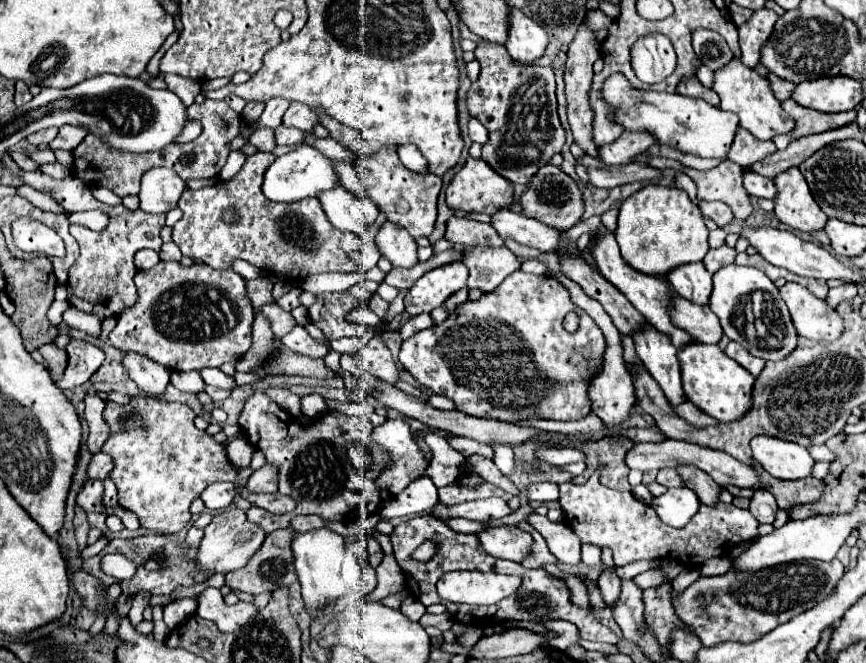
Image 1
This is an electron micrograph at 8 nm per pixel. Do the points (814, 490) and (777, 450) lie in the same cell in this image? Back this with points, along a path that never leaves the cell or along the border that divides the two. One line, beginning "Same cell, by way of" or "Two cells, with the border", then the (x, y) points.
Two cells, with the border (754, 463), (759, 463), (765, 472), (768, 472), (777, 480), (800, 480), (812, 476)

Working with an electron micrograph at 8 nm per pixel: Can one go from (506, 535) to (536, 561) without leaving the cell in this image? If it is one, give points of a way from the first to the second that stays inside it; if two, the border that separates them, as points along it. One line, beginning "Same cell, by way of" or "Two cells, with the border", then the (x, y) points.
Two cells, with the border (518, 526), (521, 530), (524, 530), (525, 532), (532, 534), (533, 537), (533, 545), (531, 546), (530, 553), (528, 553), (528, 556), (521, 563)

